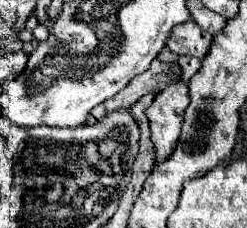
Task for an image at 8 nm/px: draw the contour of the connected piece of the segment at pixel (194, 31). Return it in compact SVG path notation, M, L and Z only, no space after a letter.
M187 20L175 30L171 30L171 38L167 38L167 48L179 56L195 56L203 58L207 54L207 46L211 46L213 34L199 28L193 20Z

